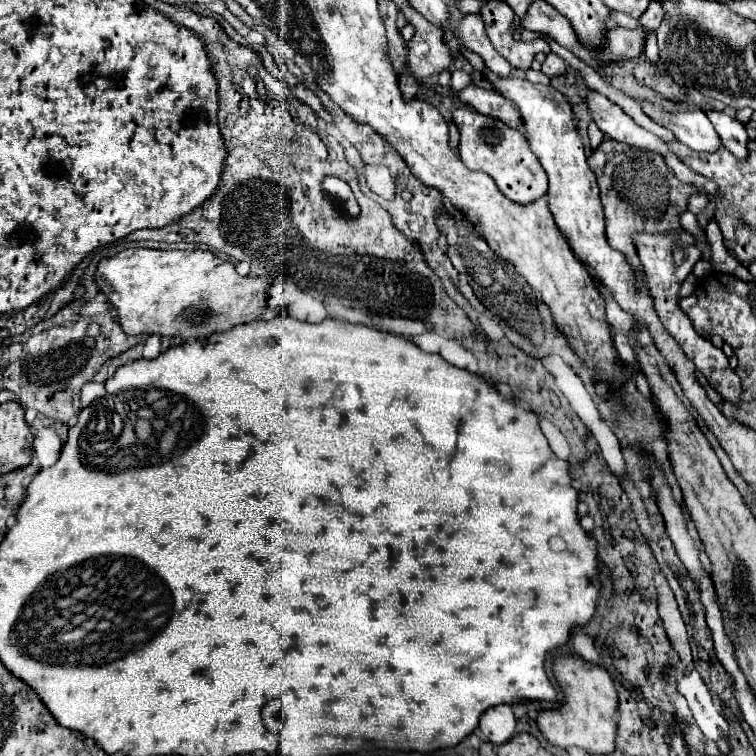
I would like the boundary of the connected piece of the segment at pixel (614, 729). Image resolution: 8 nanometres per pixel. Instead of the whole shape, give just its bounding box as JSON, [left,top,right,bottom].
[538,656,618,754]

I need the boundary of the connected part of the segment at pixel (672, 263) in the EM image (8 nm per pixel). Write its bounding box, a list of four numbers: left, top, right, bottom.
[634,232,742,404]

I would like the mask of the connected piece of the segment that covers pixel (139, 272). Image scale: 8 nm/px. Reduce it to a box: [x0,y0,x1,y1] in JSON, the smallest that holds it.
[96,250,274,340]

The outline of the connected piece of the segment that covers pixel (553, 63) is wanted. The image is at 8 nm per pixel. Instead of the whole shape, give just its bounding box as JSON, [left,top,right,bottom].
[542,52,566,76]

